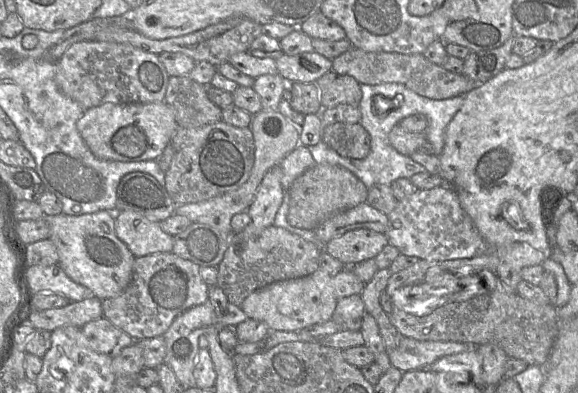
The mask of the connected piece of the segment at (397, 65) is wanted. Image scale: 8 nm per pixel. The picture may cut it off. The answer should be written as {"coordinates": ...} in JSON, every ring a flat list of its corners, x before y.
{"coordinates":[[351,48,332,60,332,71,349,75,359,84,377,85,399,83,420,96,434,100,464,95,484,82,475,82,462,73,452,73,442,66,433,64,423,54,401,54,396,52,367,52]]}

